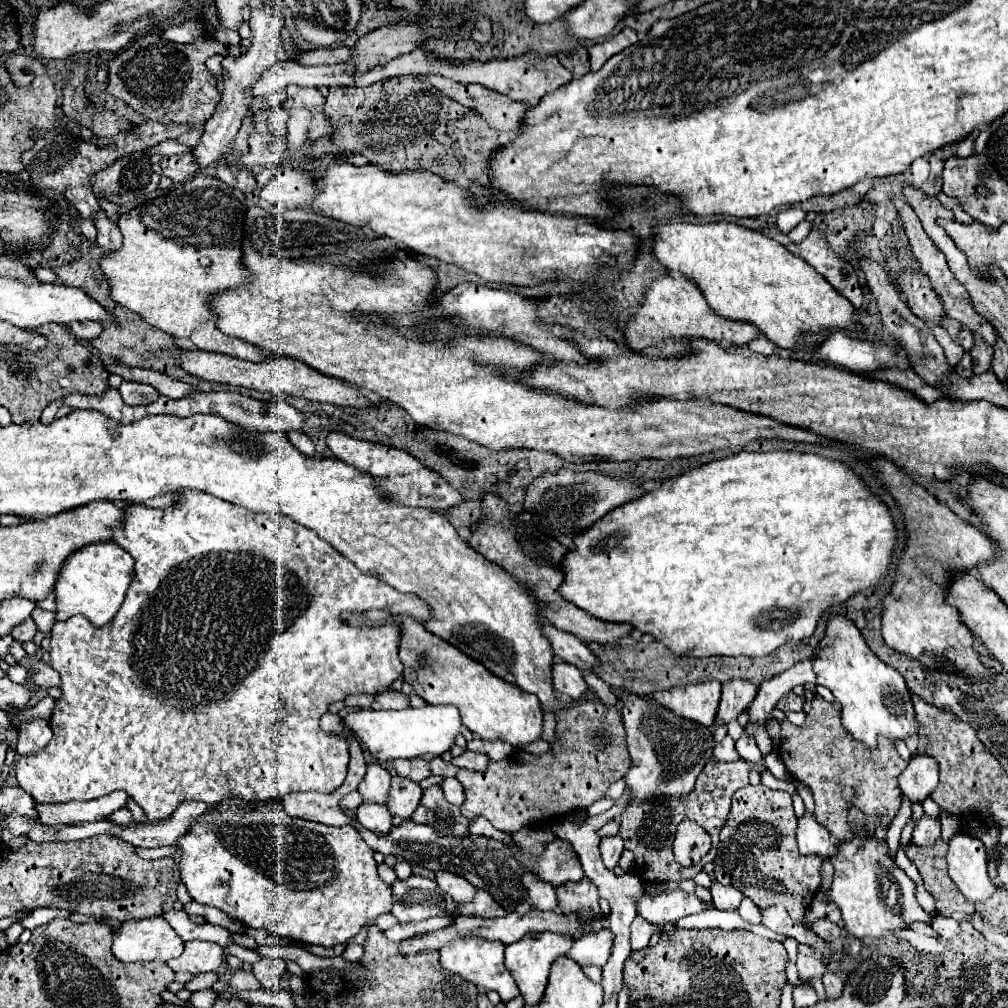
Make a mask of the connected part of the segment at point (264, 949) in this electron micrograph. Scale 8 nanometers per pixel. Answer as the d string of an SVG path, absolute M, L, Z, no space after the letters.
M274 944L274 946L256 946L256 950L260 956L270 956L270 958L282 958L282 960L294 960L304 972L310 972L310 970L319 970L324 968L348 968L348 962L342 959L341 956L334 958L322 958L310 954L308 950L300 948L300 946L280 946L280 944Z

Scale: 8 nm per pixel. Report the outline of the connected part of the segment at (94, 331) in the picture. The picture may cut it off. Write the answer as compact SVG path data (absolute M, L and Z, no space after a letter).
M72 322L68 324L68 328L78 340L92 340L100 334L102 326L98 322Z

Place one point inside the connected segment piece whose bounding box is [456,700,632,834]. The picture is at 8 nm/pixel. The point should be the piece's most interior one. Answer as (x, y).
(590, 751)

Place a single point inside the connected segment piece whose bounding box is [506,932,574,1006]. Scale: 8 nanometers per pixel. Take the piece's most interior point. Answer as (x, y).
(529, 960)

